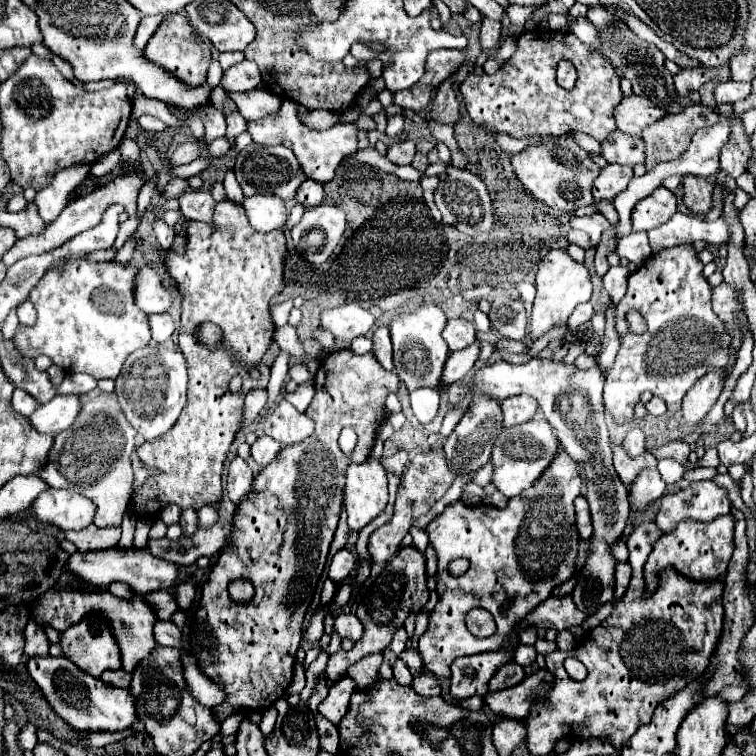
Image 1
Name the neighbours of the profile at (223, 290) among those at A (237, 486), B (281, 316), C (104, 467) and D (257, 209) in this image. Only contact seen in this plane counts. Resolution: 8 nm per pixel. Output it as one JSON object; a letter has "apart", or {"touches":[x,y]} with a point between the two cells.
{"A":{"touches":[223,479]},"B":{"touches":[271,316]},"C":{"touches":[130,499]},"D":{"touches":[251,223]}}

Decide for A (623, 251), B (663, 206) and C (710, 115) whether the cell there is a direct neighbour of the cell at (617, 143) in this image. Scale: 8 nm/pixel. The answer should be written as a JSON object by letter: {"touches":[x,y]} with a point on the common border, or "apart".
{"A":"apart","B":"apart","C":{"touches":[644,149]}}

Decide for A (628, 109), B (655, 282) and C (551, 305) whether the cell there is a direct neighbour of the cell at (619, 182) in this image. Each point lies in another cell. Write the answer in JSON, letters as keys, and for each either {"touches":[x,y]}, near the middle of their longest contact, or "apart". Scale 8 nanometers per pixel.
{"A":"apart","B":"apart","C":"apart"}

